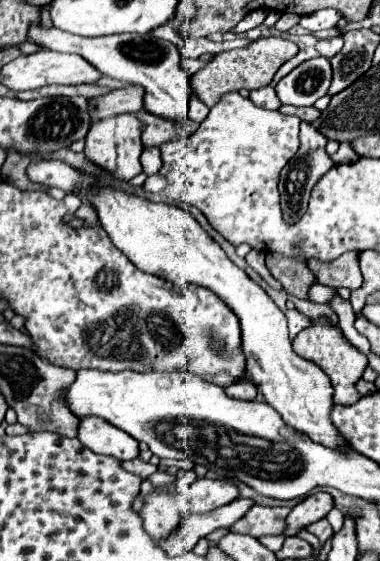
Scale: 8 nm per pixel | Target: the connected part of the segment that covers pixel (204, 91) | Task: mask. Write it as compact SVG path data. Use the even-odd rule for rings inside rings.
M266 37L266 39L258 39L252 45L244 47L244 49L234 49L234 51L224 51L220 55L216 55L206 67L202 67L198 73L194 73L190 77L190 85L194 95L208 107L214 107L220 97L228 91L240 91L240 89L260 89L270 85L274 73L280 69L280 65L284 65L288 59L292 59L298 53L296 43L282 39L282 37Z

